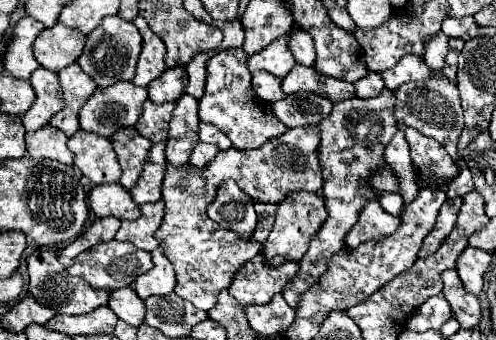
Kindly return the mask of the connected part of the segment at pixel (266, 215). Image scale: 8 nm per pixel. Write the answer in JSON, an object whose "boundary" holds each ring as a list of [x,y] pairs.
{"boundary":[[[255,203],[255,211],[259,215],[259,223],[257,223],[257,229],[255,229],[253,237],[259,243],[263,243],[265,237],[269,235],[269,231],[271,231],[273,221],[275,221],[275,205],[271,205],[271,203]]]}

